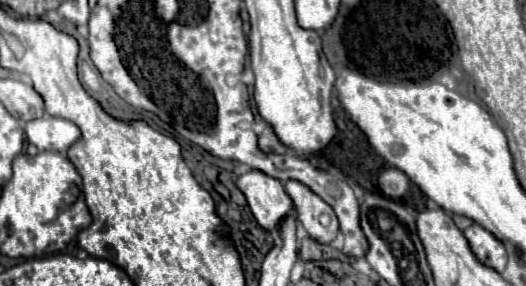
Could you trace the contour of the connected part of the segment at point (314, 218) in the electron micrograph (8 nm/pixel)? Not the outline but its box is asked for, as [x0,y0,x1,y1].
[286,181,338,243]

